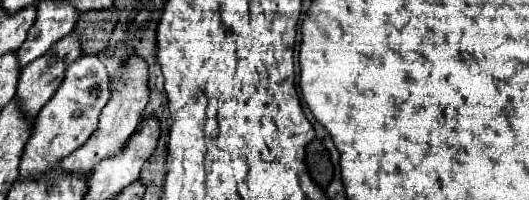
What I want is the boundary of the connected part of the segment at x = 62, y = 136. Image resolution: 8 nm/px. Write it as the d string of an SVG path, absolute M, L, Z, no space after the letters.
M81 56L71 68L67 68L67 76L55 96L39 110L33 126L33 134L23 150L19 174L25 176L39 176L51 164L61 162L73 150L83 146L89 136L97 130L99 114L109 100L109 76L105 64L97 56Z

